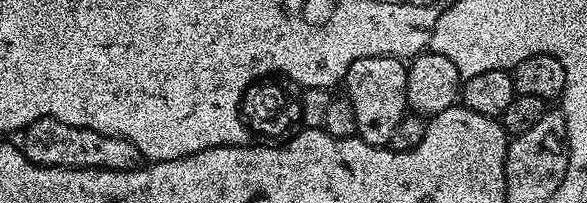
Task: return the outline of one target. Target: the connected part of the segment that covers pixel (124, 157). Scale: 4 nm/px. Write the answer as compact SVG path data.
M35 119L22 132L24 156L40 167L98 167L105 171L130 171L141 162L138 148L129 139L117 139L114 135L103 135L85 127L66 125L57 119Z

